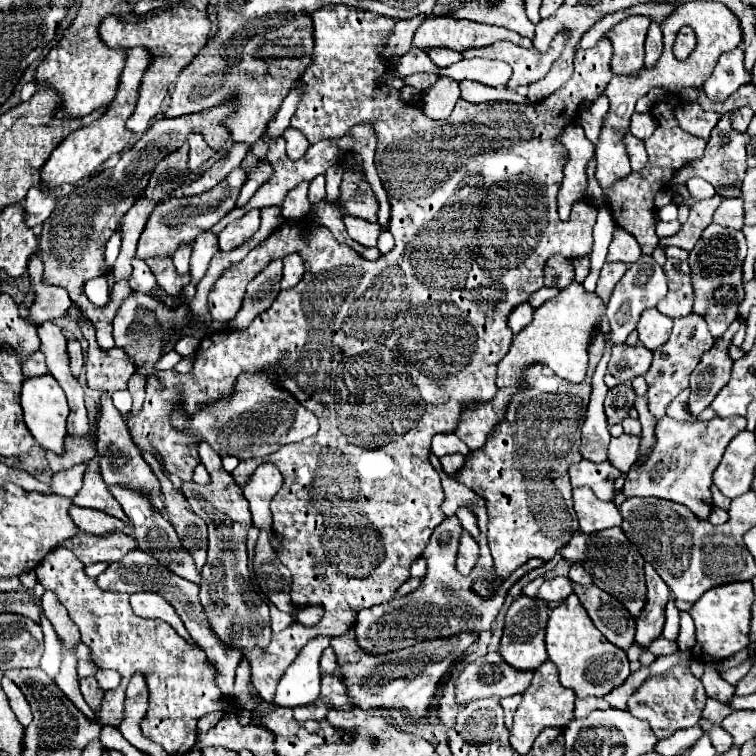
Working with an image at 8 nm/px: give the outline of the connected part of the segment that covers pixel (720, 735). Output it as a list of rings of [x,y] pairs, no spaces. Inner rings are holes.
[[[701,718],[701,722],[699,722],[699,724],[701,724],[703,732],[711,736],[711,740],[713,740],[713,744],[715,744],[715,750],[717,750],[717,754],[721,754],[721,752],[727,752],[727,750],[731,748],[731,742],[733,742],[733,738],[731,738],[731,734],[729,734],[729,732],[725,732],[721,726],[717,726],[717,724],[711,724],[709,720],[703,720],[703,718]]]

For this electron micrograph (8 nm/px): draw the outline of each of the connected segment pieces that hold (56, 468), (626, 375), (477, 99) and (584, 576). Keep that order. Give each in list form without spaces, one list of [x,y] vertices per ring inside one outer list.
[[[93,426],[91,436],[87,436],[87,438],[69,436],[65,454],[63,456],[47,454],[47,460],[49,460],[49,466],[51,466],[53,472],[61,472],[61,470],[67,470],[67,468],[71,468],[75,464],[89,462],[95,456],[97,456],[97,450],[95,450],[95,426]]]
[[[617,344],[611,352],[609,360],[609,374],[615,376],[619,382],[633,380],[635,376],[643,376],[651,366],[653,352],[643,346],[627,346]]]
[[[461,82],[461,98],[471,102],[471,104],[481,104],[481,102],[493,102],[493,100],[507,100],[507,102],[519,102],[527,104],[529,100],[519,96],[515,90],[509,88],[491,88],[479,82]]]
[[[573,564],[571,566],[571,572],[569,572],[569,578],[581,586],[589,586],[591,584],[591,576],[583,570],[581,564]]]

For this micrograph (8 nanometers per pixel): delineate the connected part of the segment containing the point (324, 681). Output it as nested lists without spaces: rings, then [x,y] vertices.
[[[321,674],[321,694],[310,705],[301,705],[293,709],[297,721],[323,720],[329,710],[353,710],[355,702],[347,694],[343,678],[339,674]]]

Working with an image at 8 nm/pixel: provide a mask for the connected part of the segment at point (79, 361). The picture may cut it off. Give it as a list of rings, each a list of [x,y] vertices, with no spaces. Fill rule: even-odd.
[[[69,340],[69,358],[71,358],[71,372],[79,376],[83,368],[83,350],[81,350],[79,340]]]

